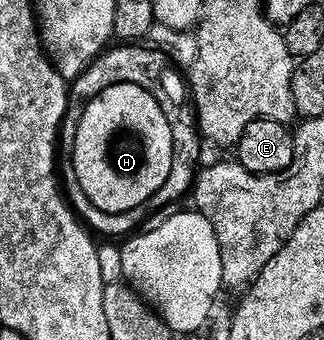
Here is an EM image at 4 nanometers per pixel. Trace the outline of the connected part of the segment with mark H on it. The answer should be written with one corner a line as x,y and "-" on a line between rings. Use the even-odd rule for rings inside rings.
117,85
116,87
108,87
108,91
104,91
96,99
85,102
82,118
78,121
78,130
74,133
74,177
78,180
78,185
82,188
81,196
92,202
96,207
100,207
100,211
104,211
107,215
115,213
127,213
133,209
140,209
149,206
150,200
157,198
163,187
170,182
170,176
174,170
174,136
172,135
172,122
168,116
167,110
164,108
163,102
151,90
140,87
139,85

